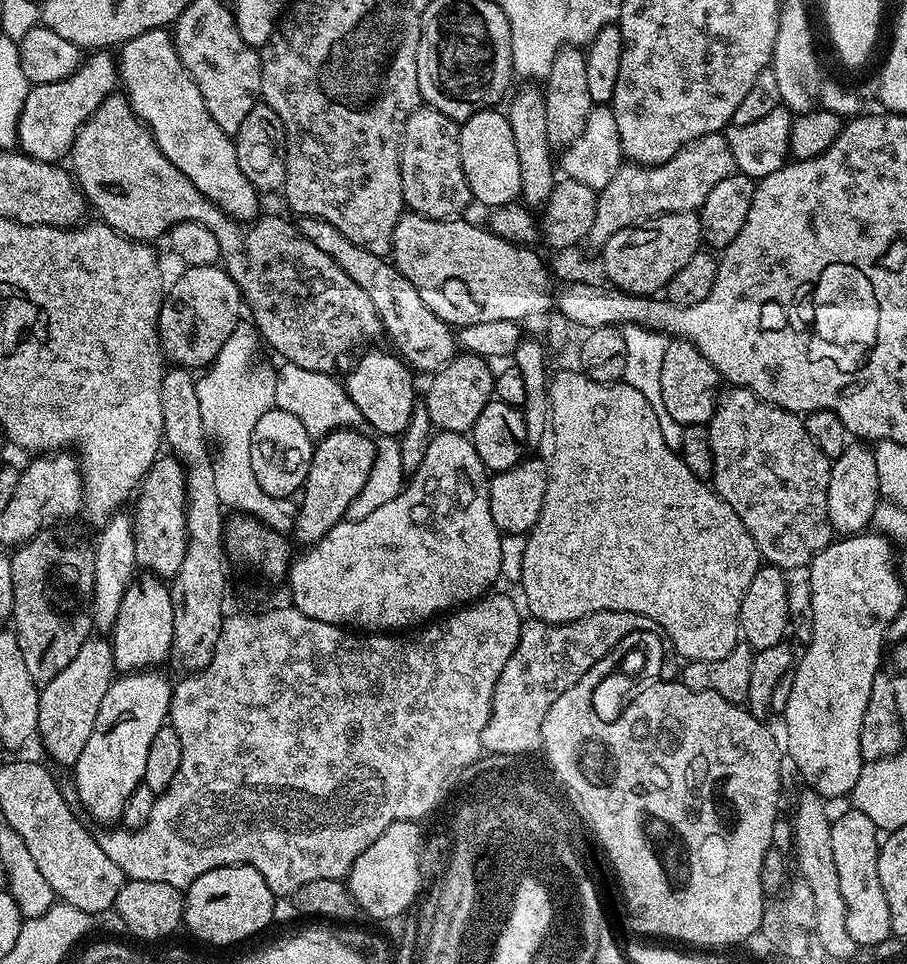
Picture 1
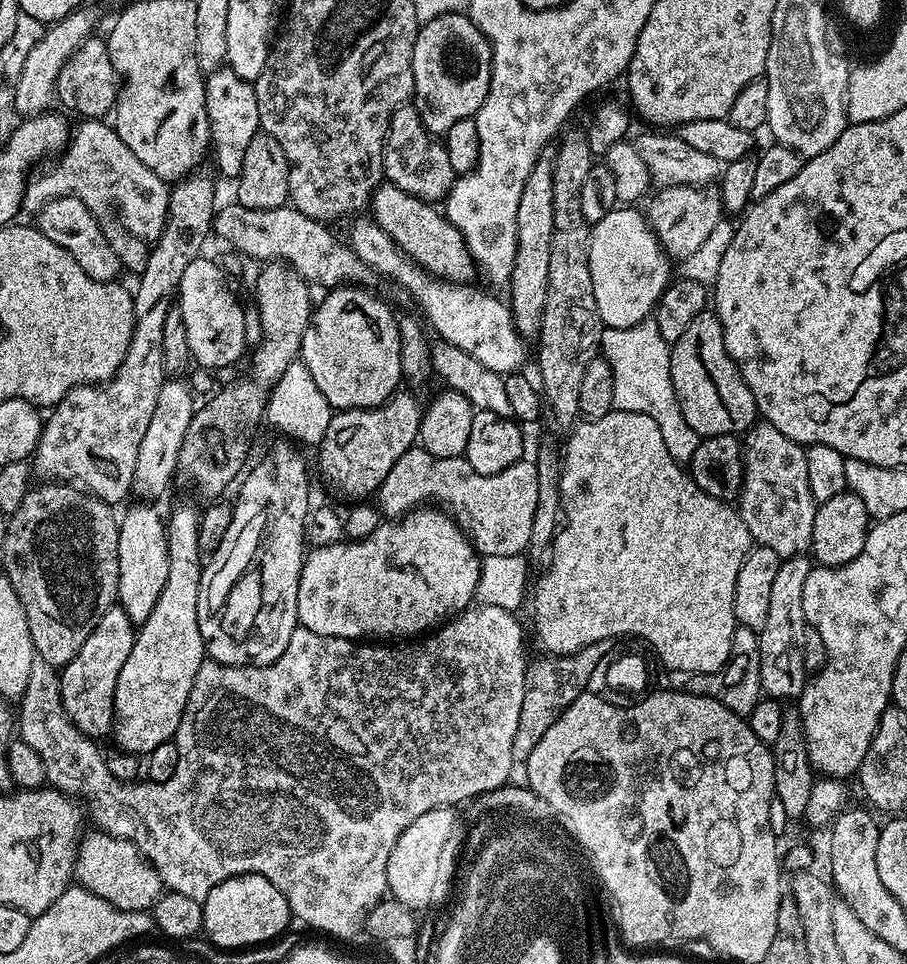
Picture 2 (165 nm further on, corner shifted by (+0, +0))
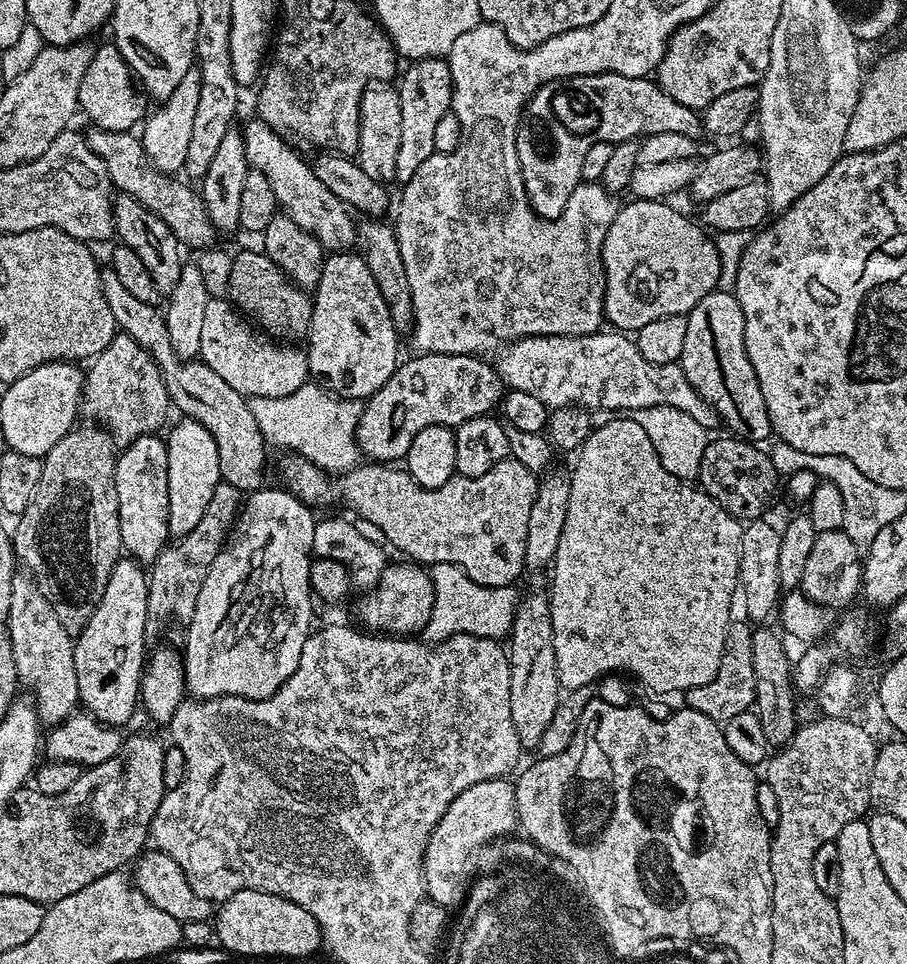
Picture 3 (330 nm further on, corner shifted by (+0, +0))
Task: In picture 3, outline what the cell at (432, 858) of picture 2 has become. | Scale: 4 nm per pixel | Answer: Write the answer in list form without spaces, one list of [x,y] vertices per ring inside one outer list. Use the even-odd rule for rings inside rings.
[[[507,779],[478,782],[470,790],[462,790],[442,814],[438,826],[430,834],[424,855],[424,891],[427,899],[449,910],[463,905],[468,880],[468,859],[479,850],[501,838],[508,838],[515,830],[516,789]]]

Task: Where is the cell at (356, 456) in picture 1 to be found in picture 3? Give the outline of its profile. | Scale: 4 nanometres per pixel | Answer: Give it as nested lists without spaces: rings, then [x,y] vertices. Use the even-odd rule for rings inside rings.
[[[423,354],[413,355],[413,360],[397,363],[394,374],[376,393],[369,396],[356,427],[356,444],[360,447],[361,457],[372,462],[400,462],[407,457],[410,442],[418,430],[426,426],[441,424],[456,429],[470,418],[487,416],[492,407],[503,401],[506,385],[496,373],[495,367],[480,356],[463,356],[462,354]]]

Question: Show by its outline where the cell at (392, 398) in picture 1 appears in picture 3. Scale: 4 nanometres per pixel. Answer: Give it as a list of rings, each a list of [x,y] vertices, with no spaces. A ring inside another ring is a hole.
[[[352,250],[334,252],[324,261],[322,278],[312,296],[312,321],[306,337],[306,351],[308,374],[315,383],[333,396],[364,402],[394,374],[398,363],[396,351],[400,344],[396,341],[398,333],[390,318],[386,298],[382,298],[382,290],[378,290],[378,282],[374,282],[370,266],[366,266],[363,255],[356,253],[355,256],[354,253]]]

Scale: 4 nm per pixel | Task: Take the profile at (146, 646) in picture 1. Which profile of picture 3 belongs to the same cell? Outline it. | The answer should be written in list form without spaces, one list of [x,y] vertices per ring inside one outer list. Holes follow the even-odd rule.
[[[159,435],[138,438],[117,455],[116,489],[118,490],[120,547],[131,559],[141,565],[150,566],[170,540],[168,535],[170,518],[168,445]]]

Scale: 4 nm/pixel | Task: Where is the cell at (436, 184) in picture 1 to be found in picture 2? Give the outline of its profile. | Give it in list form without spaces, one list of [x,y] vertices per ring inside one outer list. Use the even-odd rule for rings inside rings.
[[[412,102],[392,112],[384,139],[382,162],[387,183],[398,186],[398,190],[406,190],[406,194],[414,194],[419,200],[429,202],[443,201],[458,175],[454,166],[450,166],[450,154],[446,154],[443,143],[426,130],[420,110]]]

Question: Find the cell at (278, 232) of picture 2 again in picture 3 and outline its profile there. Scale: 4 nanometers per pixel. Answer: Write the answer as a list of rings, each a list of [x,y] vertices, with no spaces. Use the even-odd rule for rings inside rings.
[[[95,126],[89,127],[86,132],[86,139],[90,150],[102,158],[106,166],[106,174],[112,179],[112,187],[117,193],[134,198],[142,202],[170,230],[180,239],[181,245],[188,248],[208,248],[212,239],[218,236],[215,228],[212,227],[210,218],[206,214],[204,199],[195,191],[192,192],[184,184],[179,184],[176,178],[171,175],[159,172],[149,161],[144,141],[135,131],[115,132],[114,130],[102,130]]]

